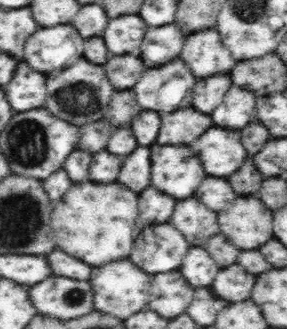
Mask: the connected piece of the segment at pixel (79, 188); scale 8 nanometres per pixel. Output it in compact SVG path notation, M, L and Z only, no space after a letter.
M75 184L51 212L55 244L63 252L91 266L129 258L133 242L145 228L145 222L139 218L137 206L137 194L125 184Z

